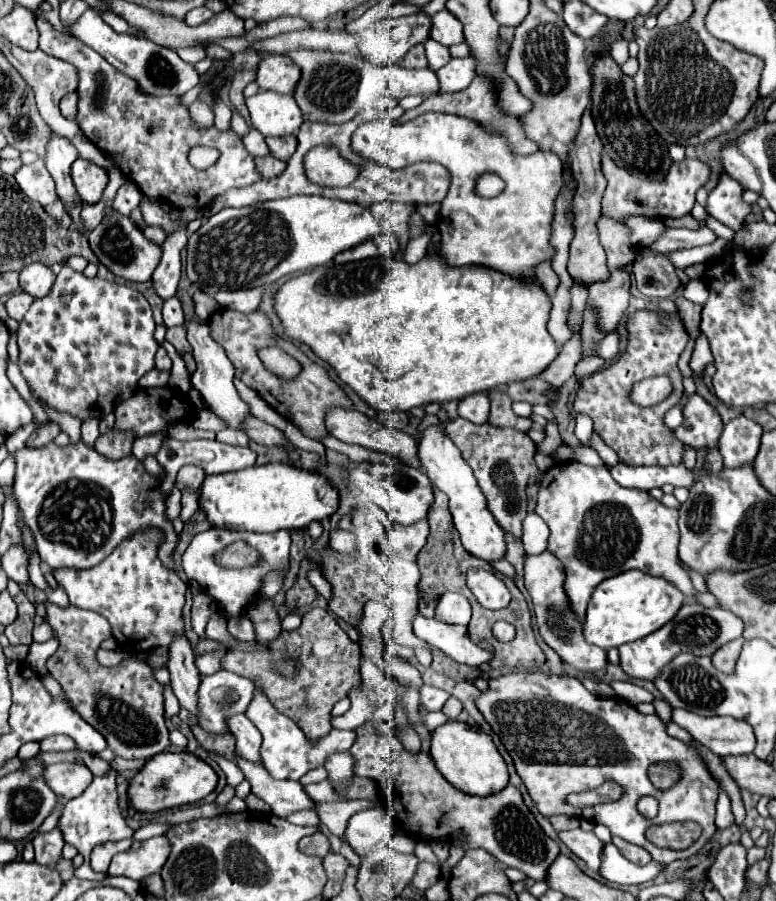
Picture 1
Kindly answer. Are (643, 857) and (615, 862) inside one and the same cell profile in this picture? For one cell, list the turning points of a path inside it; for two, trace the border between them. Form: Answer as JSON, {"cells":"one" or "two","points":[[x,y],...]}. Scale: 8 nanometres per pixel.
{"cells":"two","points":[[611,843],[615,844],[621,850],[621,853],[628,860],[630,860],[630,862],[646,865],[648,864],[648,862],[651,862],[652,860]]}

